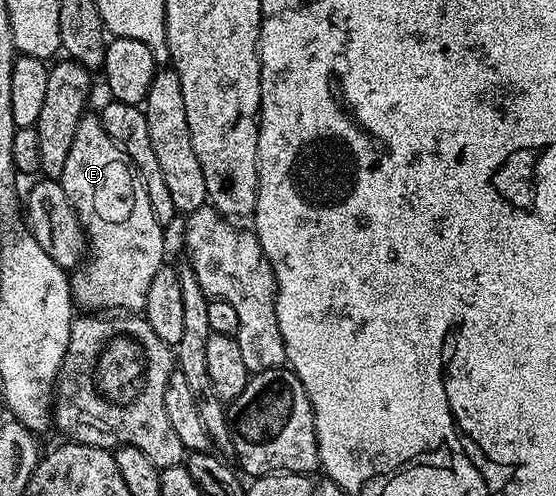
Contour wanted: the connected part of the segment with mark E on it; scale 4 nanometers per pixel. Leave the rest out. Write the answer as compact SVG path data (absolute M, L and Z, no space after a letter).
M85 114L77 126L77 135L73 138L73 147L69 150L69 159L65 161L62 186L75 207L75 213L87 235L89 255L78 270L70 273L71 299L80 309L103 314L108 310L118 310L123 314L139 314L146 309L149 284L159 268L164 267L163 232L164 225L155 217L153 206L149 202L147 187L139 177L131 159L123 152L122 146L113 142L105 130L98 115Z

